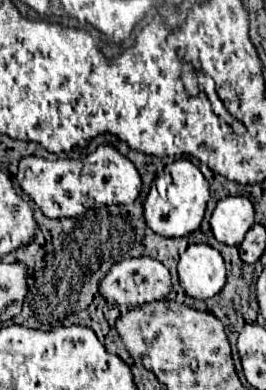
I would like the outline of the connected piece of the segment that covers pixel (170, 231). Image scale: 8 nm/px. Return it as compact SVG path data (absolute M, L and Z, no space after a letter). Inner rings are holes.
M176 160L174 164L168 166L168 170L172 174L168 198L162 200L160 196L152 196L148 192L144 200L144 218L146 218L146 226L150 226L150 230L154 230L158 236L178 238L198 230L206 212L206 202L210 200L210 192L208 192L206 178L198 170L198 166L194 166L190 160Z

